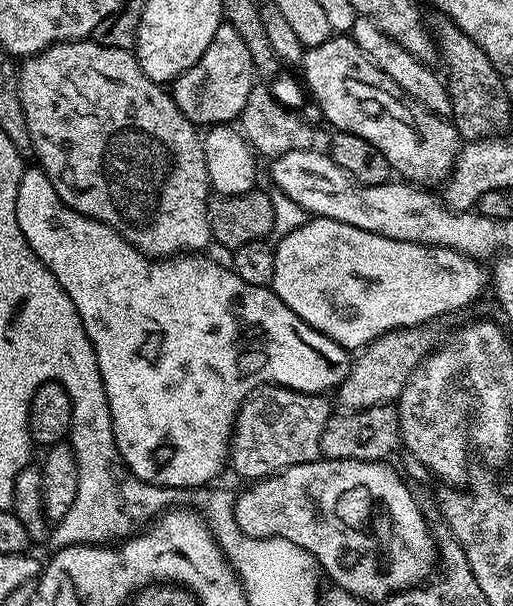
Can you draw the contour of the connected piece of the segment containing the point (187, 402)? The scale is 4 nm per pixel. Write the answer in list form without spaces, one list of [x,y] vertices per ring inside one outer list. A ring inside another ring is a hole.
[[[27,167],[20,178],[20,190],[16,190],[16,222],[20,222],[20,230],[32,246],[32,250],[52,270],[56,282],[64,286],[68,298],[76,306],[80,314],[80,322],[88,334],[94,347],[96,362],[100,366],[100,378],[104,382],[104,390],[108,394],[108,410],[112,414],[112,430],[116,438],[116,446],[120,450],[122,460],[130,473],[140,478],[145,484],[155,484],[161,488],[189,488],[191,490],[209,485],[225,469],[230,454],[230,436],[234,433],[234,420],[238,416],[244,401],[254,395],[260,388],[278,386],[285,376],[294,376],[292,386],[297,392],[313,392],[326,394],[337,389],[338,385],[348,378],[352,356],[347,349],[340,347],[332,338],[320,334],[308,322],[304,322],[286,305],[270,288],[252,286],[244,282],[244,278],[234,275],[233,267],[221,268],[206,254],[179,254],[173,258],[151,258],[143,252],[137,252],[122,235],[104,222],[88,218],[76,210],[69,208],[60,198],[60,194],[52,186],[41,167]]]

